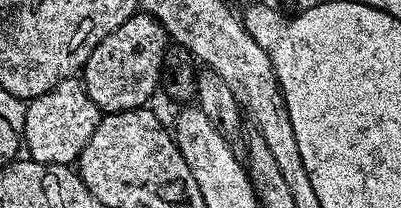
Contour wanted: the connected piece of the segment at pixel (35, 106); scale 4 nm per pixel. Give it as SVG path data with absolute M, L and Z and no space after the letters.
M74 76L65 78L46 94L32 99L25 108L25 129L23 146L28 157L35 162L54 162L64 166L76 163L83 148L91 140L103 112L87 96L84 81Z

